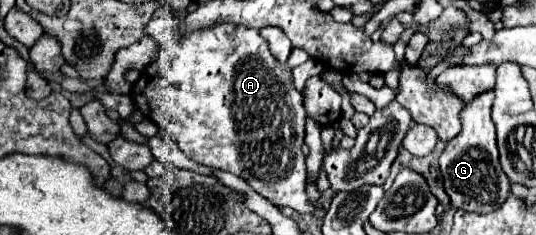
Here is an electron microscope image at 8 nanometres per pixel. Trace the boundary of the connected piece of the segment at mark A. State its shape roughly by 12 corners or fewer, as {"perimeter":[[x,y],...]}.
{"perimeter":[[257,30],[187,32],[131,88],[187,158],[305,194],[303,96]]}

